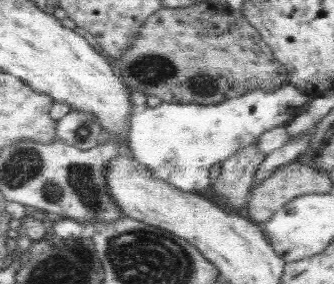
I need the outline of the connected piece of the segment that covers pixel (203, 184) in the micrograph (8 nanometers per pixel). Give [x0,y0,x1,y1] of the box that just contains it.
[126,84,311,197]

